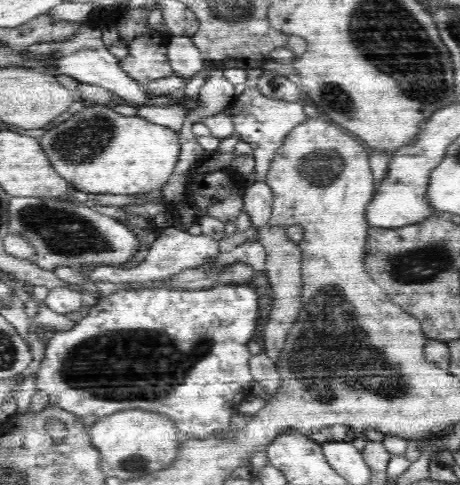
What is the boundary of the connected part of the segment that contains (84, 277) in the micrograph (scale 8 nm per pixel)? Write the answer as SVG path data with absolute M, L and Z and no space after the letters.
M167 227L162 230L160 236L152 243L151 252L148 252L145 258L135 266L123 268L110 268L108 266L93 268L90 270L78 270L70 267L56 267L54 271L60 279L70 284L84 284L84 282L98 280L125 283L125 282L146 282L161 281L173 277L177 272L189 268L200 268L202 266L212 266L213 260L220 254L217 237L210 236L192 236L189 232L182 232L176 227Z

